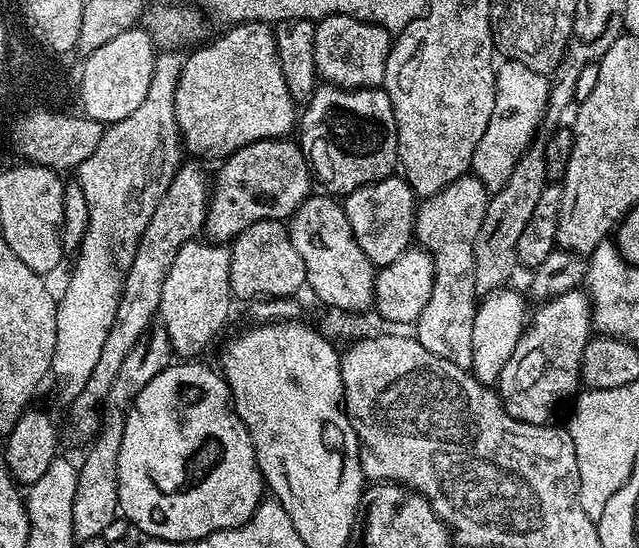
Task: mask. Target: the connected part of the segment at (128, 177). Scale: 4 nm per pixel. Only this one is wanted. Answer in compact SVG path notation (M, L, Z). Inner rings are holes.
M164 50L154 57L151 84L147 87L143 104L139 104L139 108L135 108L131 116L112 123L99 140L99 148L95 148L95 152L91 152L91 156L87 156L87 160L83 160L83 164L75 171L76 181L80 182L83 188L83 196L87 196L89 231L83 236L76 251L77 263L73 266L69 287L66 288L65 295L57 298L55 356L51 371L52 377L61 381L61 390L69 400L83 392L87 376L91 376L95 363L99 361L99 352L103 352L107 332L119 308L123 268L128 268L131 264L143 228L147 228L147 220L151 220L155 208L159 208L159 200L163 200L167 188L171 188L177 167L183 161L183 150L179 145L179 131L175 120L175 92L179 88L183 65L182 55L179 55L177 50Z

